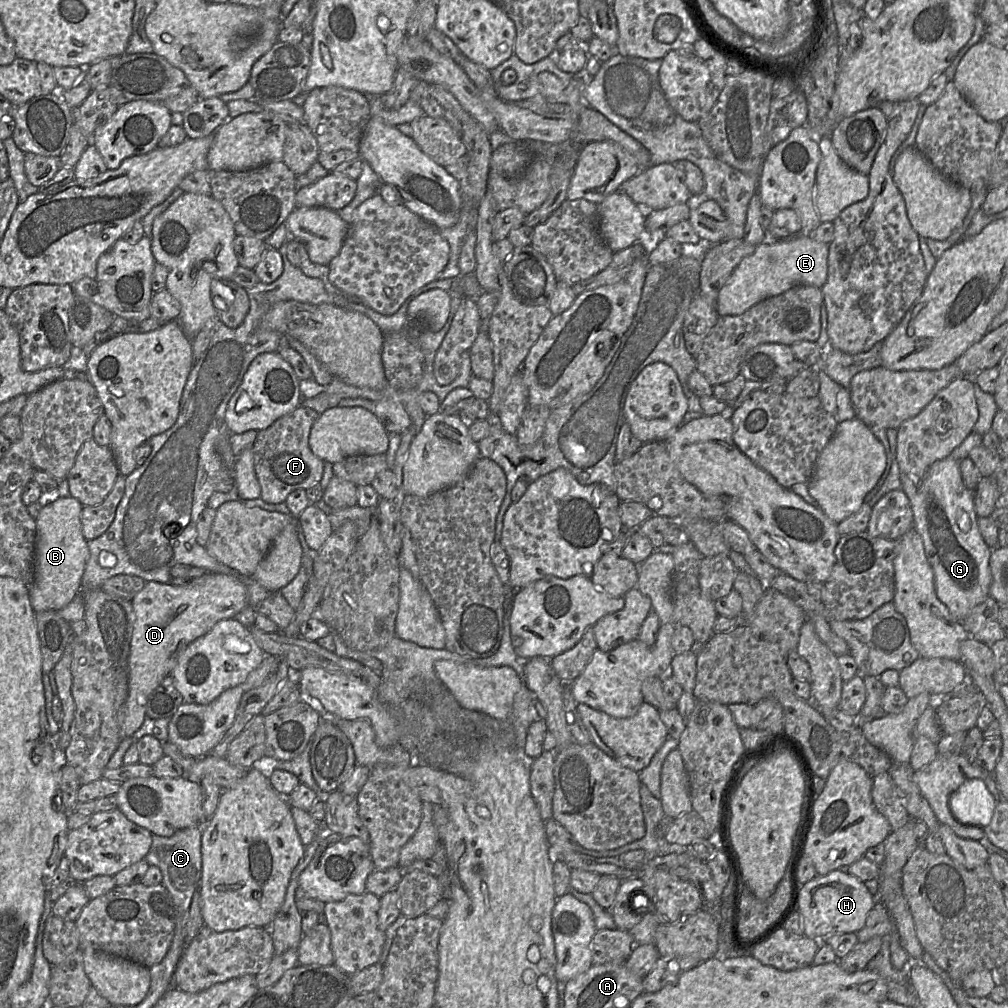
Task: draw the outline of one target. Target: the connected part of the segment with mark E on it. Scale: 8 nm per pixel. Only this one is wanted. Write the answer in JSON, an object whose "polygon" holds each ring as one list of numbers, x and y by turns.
{"polygon":[[799,234,783,240,766,240,756,246,754,253,743,258,719,291,716,310,719,316,741,315,759,302,780,295,797,285,822,288,827,281,829,244]]}

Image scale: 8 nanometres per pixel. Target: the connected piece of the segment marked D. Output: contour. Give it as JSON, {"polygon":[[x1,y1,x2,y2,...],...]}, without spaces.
{"polygon":[[206,573,205,575,199,577,198,579,192,580,186,585,174,586,170,583,159,583,159,582,146,582,144,587,131,599,133,606,133,611,135,613,135,622,131,640,131,650,128,660,128,696,125,703,121,706,118,711,117,721,120,727,120,737,124,740,126,738,132,737,134,733,139,730,142,726,144,720,146,719,146,705,151,692,162,682,162,680,172,674,172,671,176,667,179,658,185,648,195,641,196,639,209,633,214,625,220,620,233,619,235,616,243,610,248,605,248,595,243,583,234,576,220,574,220,573]]}

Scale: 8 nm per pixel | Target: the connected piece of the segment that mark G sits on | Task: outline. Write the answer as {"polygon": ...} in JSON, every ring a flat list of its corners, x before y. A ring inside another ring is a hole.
{"polygon":[[950,455,934,462,920,480,912,480,908,475,900,473,900,481,913,512,913,527,922,538,926,557,934,572,937,597,957,621,963,622,975,606,989,597,992,582,989,566,992,549,984,541,978,527,974,492,969,490,962,480,960,461]]}

